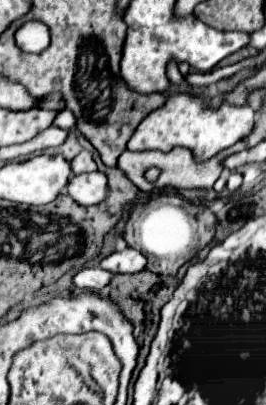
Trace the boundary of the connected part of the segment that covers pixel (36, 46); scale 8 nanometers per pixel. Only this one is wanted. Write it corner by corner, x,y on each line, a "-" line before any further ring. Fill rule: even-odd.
28,21
22,25
16,33
16,43
22,51
26,53
40,53
48,47
50,43
50,33
44,23
40,21

